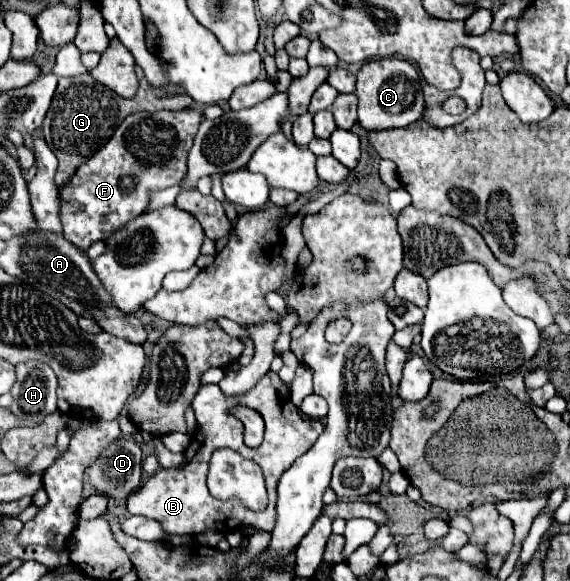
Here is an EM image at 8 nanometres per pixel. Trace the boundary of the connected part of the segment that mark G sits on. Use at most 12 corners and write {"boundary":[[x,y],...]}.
{"boundary":[[89,74],[59,78],[43,136],[59,158],[55,184],[137,110],[185,110],[155,98],[145,76],[131,100],[107,100]]}

